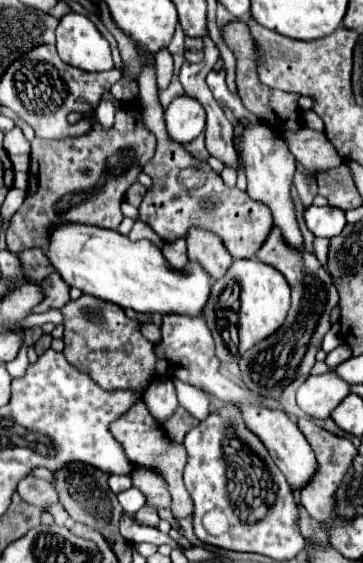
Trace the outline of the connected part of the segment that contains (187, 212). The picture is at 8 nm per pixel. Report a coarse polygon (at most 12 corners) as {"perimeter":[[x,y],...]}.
{"perimeter":[[154,56],[138,74],[158,138],[140,220],[164,242],[198,226],[234,260],[266,242],[272,216],[172,144]]}

